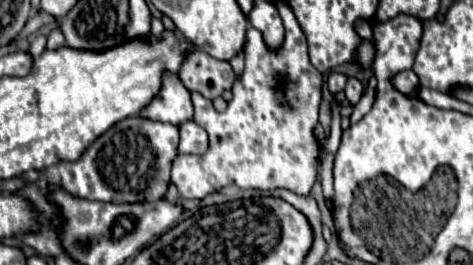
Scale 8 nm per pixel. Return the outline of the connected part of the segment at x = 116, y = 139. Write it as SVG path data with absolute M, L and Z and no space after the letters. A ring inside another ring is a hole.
M129 116L105 134L101 134L79 160L59 162L61 186L79 198L99 202L151 202L167 194L169 170L177 156L179 128L165 122L153 122L139 116Z

